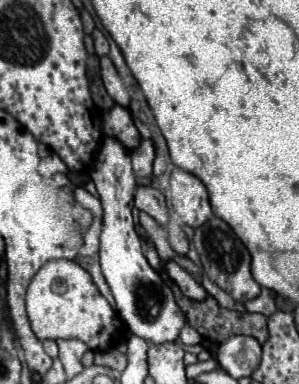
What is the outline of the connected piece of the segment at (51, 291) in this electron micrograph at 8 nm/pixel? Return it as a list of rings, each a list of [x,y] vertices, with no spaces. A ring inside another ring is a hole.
[[[54,259],[44,263],[34,275],[26,293],[28,319],[40,341],[46,339],[80,339],[92,351],[106,351],[114,345],[114,339],[126,339],[128,327],[110,307],[110,303],[100,295],[98,287],[84,267],[70,259]]]

